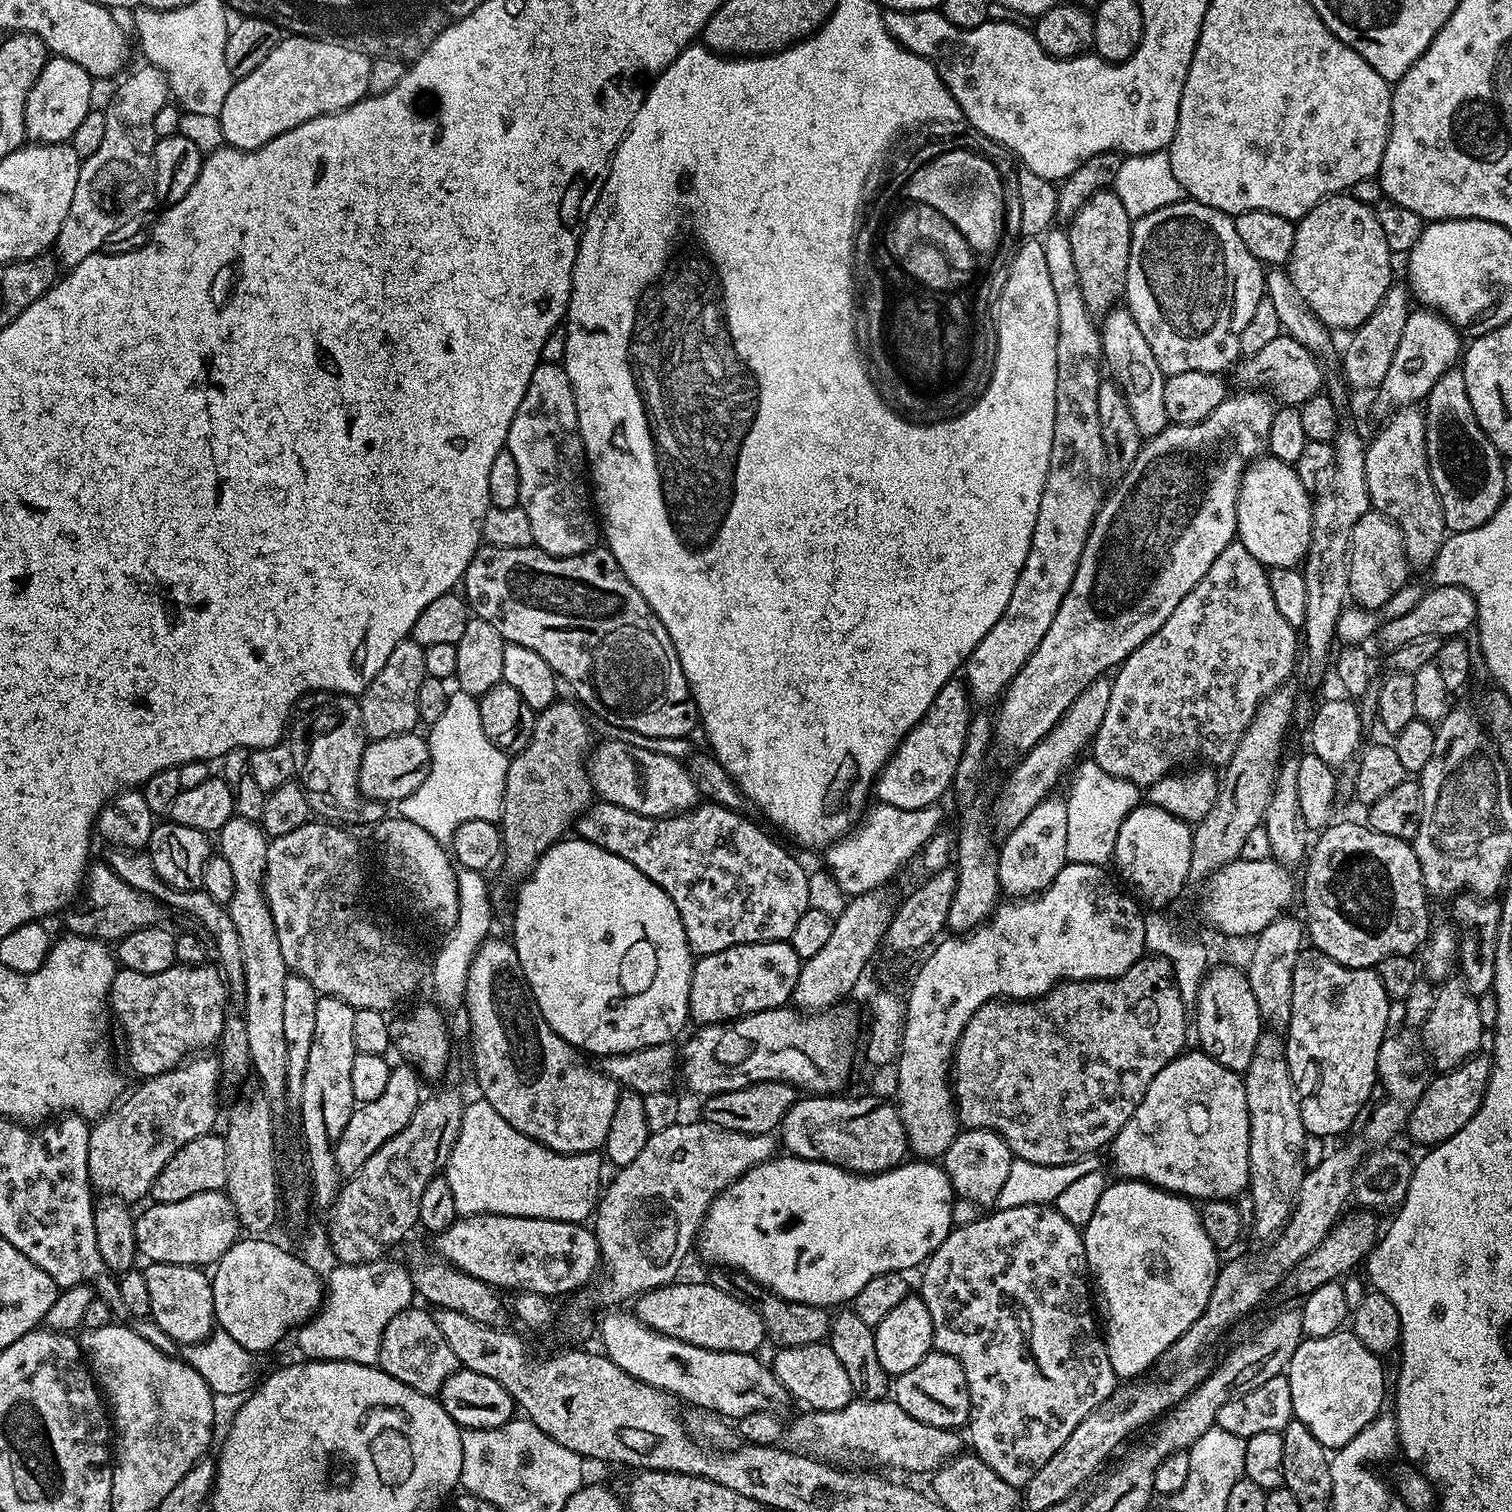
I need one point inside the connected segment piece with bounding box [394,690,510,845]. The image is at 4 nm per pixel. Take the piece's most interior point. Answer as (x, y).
(466, 782)

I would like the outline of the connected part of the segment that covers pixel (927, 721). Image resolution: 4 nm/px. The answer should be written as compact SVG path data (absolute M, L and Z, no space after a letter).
M956 683L942 686L930 710L926 710L924 717L896 747L896 753L885 762L874 785L874 796L879 803L901 810L918 810L943 801L944 791L953 787L958 762L968 737L968 725L974 715L967 687L963 683Z

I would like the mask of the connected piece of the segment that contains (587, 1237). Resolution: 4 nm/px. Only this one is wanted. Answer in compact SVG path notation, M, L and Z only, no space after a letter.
M487 1212L481 1216L457 1218L444 1232L435 1237L435 1251L458 1270L491 1284L497 1290L516 1288L517 1293L533 1292L539 1296L557 1298L575 1293L593 1283L592 1275L601 1267L600 1247L596 1233L584 1224L571 1224L561 1220L539 1220L521 1216L495 1216Z

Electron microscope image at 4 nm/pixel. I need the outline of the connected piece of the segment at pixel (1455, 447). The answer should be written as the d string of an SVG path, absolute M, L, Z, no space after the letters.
M1459 367L1452 368L1434 382L1422 411L1426 422L1428 469L1436 493L1442 497L1440 505L1445 529L1482 526L1505 498L1505 461L1490 438L1486 438L1482 426L1478 426L1478 418L1474 418L1474 406L1470 406L1470 394L1466 394L1466 378Z

